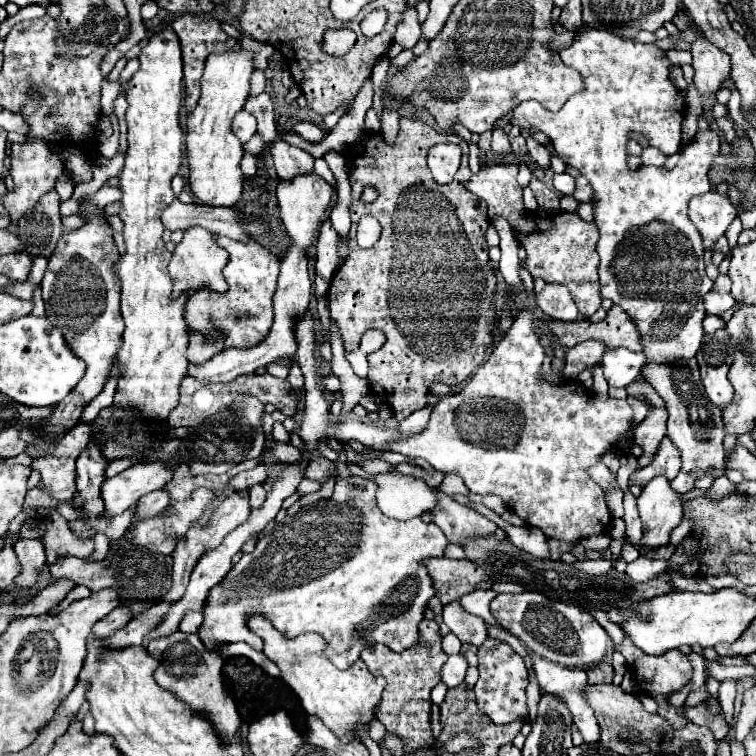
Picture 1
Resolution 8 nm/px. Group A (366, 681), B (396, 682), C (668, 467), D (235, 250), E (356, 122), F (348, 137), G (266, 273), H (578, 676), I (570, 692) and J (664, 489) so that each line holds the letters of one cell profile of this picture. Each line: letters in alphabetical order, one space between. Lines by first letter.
A
B
C
D G
E F
H I
J

